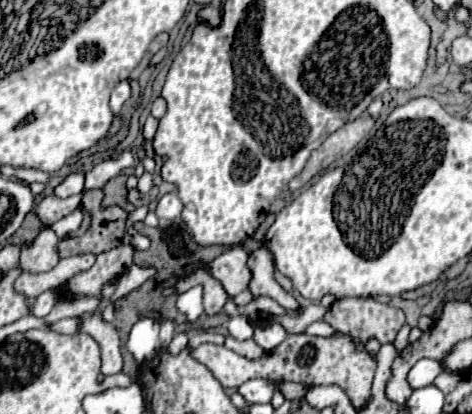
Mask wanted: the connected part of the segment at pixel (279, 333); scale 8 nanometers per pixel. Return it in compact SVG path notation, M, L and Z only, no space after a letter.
M267 324L267 326L257 326L253 340L263 348L263 350L271 350L277 344L281 344L289 334L285 332L285 328L281 324Z

